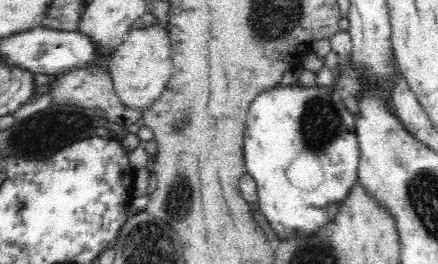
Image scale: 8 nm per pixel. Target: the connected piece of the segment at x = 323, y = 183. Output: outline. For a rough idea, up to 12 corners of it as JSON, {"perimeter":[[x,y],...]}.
{"perimeter":[[333,86],[250,103],[246,172],[279,241],[331,223],[358,181]]}

